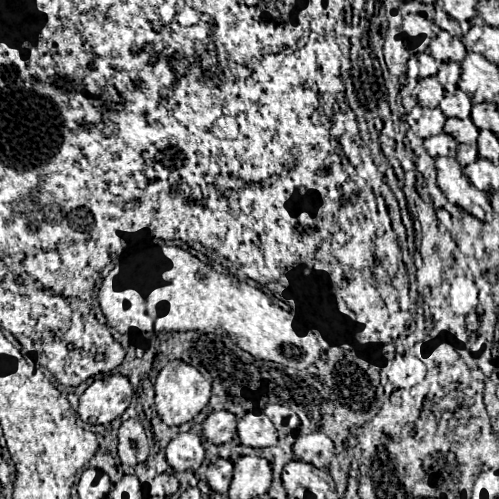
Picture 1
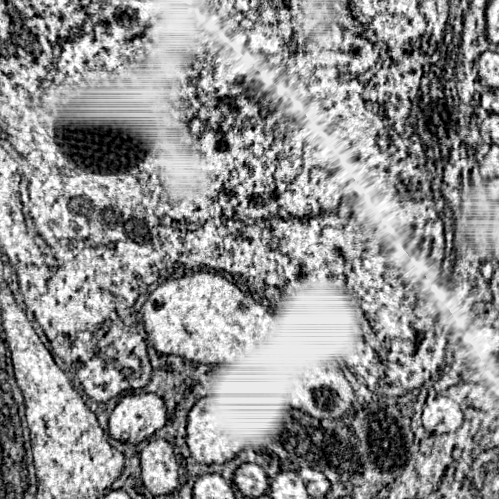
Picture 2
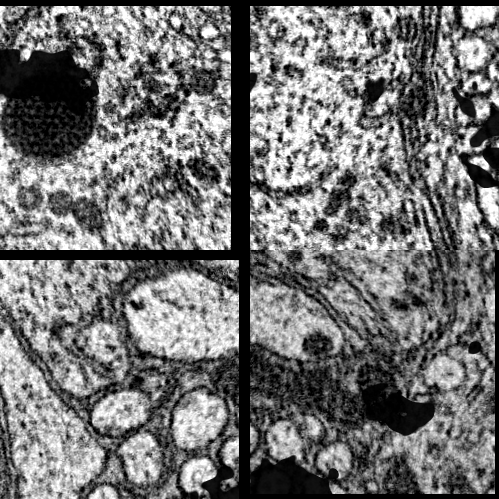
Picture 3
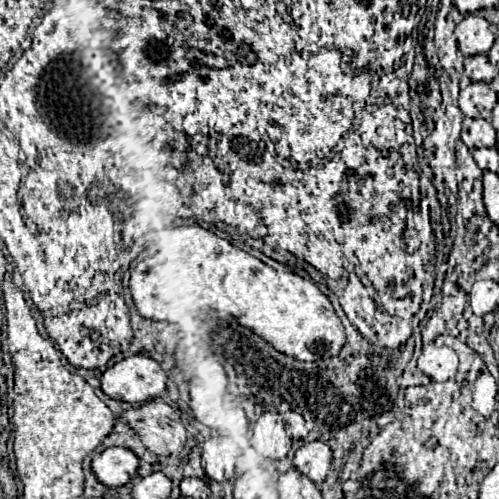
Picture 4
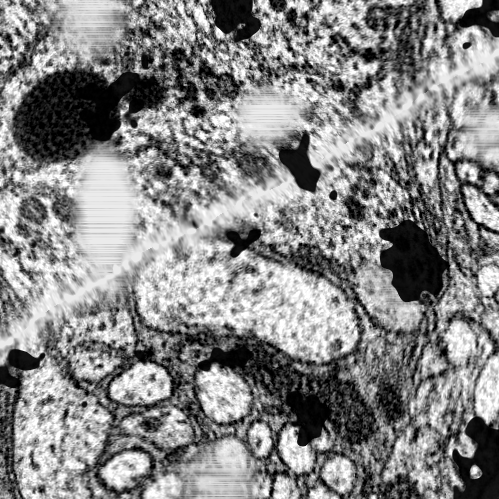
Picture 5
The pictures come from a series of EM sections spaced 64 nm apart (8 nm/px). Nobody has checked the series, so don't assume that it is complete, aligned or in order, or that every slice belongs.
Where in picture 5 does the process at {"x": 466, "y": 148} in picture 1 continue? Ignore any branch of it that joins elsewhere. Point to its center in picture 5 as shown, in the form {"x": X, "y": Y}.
{"x": 493, "y": 185}

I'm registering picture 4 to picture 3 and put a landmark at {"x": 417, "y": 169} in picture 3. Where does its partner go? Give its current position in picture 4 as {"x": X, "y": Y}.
{"x": 426, "y": 157}

